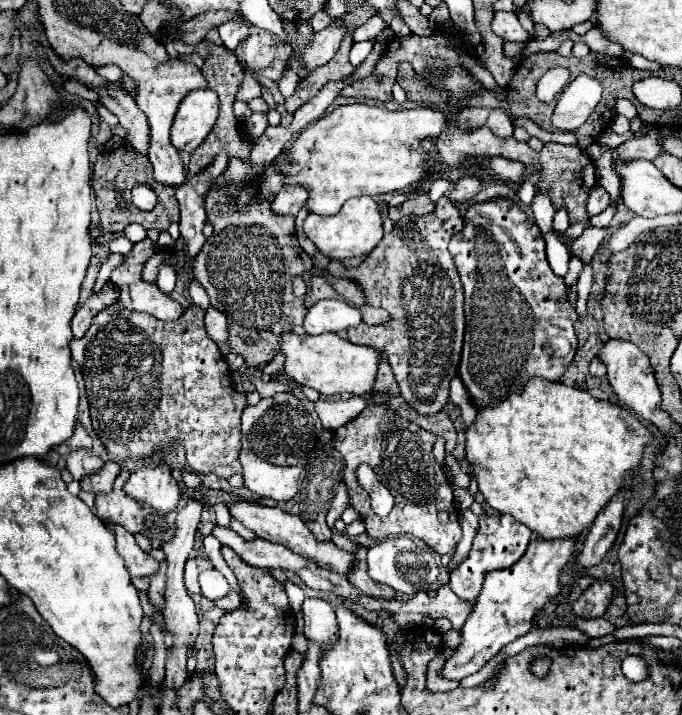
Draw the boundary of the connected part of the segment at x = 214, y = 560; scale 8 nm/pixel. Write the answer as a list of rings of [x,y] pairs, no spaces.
[[[209,534],[204,538],[203,545],[204,551],[207,554],[212,565],[226,577],[231,589],[238,593],[241,597],[241,601],[245,603],[246,599],[240,592],[236,577],[231,569],[228,567],[227,563],[220,553],[220,549],[222,546],[221,543],[212,534]]]

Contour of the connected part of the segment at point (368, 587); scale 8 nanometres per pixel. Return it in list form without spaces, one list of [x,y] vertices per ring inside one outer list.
[[[358,545],[356,551],[352,553],[354,555],[354,565],[352,565],[352,571],[348,571],[348,581],[358,587],[362,593],[366,595],[372,595],[372,597],[384,597],[384,599],[394,599],[396,597],[396,591],[392,591],[392,587],[388,585],[380,585],[376,581],[372,581],[366,573],[366,551],[368,547],[364,545]]]

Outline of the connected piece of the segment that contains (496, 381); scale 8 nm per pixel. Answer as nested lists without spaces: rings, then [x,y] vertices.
[[[510,199],[474,203],[470,205],[464,221],[464,229],[450,241],[450,255],[462,279],[466,297],[466,335],[458,377],[466,385],[472,405],[480,411],[500,405],[500,401],[504,401],[510,393],[520,393],[522,385],[532,377],[558,381],[578,347],[574,333],[578,315],[568,301],[564,279],[554,275],[548,267],[546,247],[538,227],[516,203]]]

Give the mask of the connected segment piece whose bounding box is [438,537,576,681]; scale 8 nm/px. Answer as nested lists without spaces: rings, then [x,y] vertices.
[[[576,537],[570,539],[554,539],[554,541],[532,541],[518,563],[508,569],[492,571],[486,575],[482,591],[472,607],[470,617],[460,629],[462,641],[454,649],[452,657],[438,671],[440,677],[460,681],[468,675],[478,673],[484,663],[488,663],[494,655],[500,653],[508,643],[526,635],[532,629],[532,617],[538,609],[542,609],[552,597],[556,597],[562,589],[560,573],[566,563],[572,559],[576,551]]]

